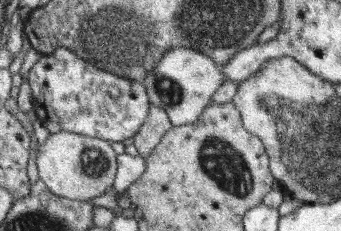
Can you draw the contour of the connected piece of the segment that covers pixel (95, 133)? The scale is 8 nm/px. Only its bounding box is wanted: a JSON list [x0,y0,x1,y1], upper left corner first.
[28,46,154,142]

